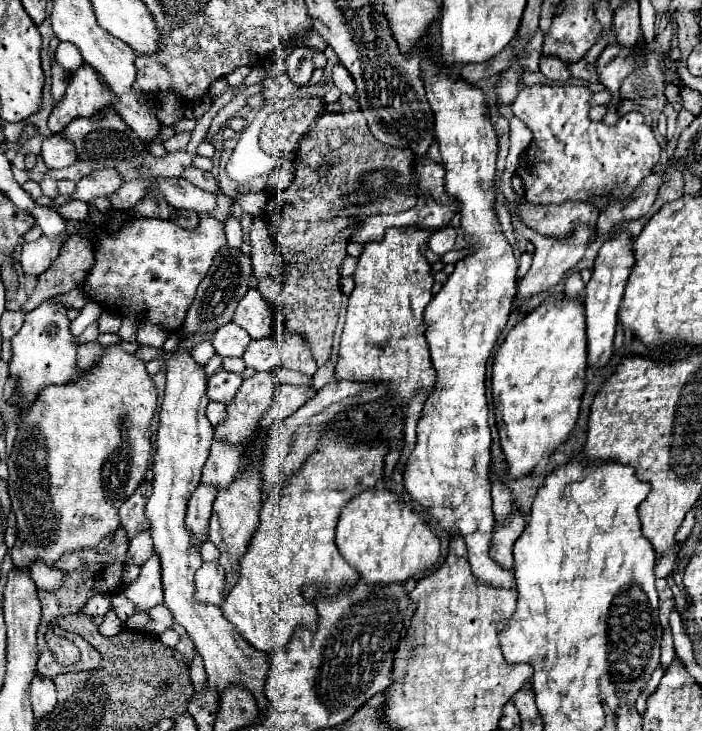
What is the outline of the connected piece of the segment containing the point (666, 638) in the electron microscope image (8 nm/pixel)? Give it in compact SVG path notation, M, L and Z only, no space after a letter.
M667 630L667 632L663 634L663 640L661 640L661 668L663 668L663 670L669 670L673 658L675 658L673 638L671 638L671 630Z

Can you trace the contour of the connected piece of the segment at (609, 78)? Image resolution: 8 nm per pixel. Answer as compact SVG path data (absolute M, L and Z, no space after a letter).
M609 42L607 48L601 52L601 56L597 58L597 76L605 84L605 88L609 88L613 92L609 112L603 116L605 124L615 124L619 120L619 114L615 112L615 106L621 102L619 100L621 82L623 82L623 78L627 78L635 70L637 60L641 56L643 56L643 52L637 50L637 48L621 50L617 46L617 42Z

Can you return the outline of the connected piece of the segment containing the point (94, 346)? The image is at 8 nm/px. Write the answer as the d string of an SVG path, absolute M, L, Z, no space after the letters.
M89 342L79 346L79 366L83 366L85 372L93 370L103 356L103 346L99 342Z

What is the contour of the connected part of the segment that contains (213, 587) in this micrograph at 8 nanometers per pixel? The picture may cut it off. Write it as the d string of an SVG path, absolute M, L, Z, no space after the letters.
M205 562L195 574L195 600L221 606L225 600L225 570L219 562Z

